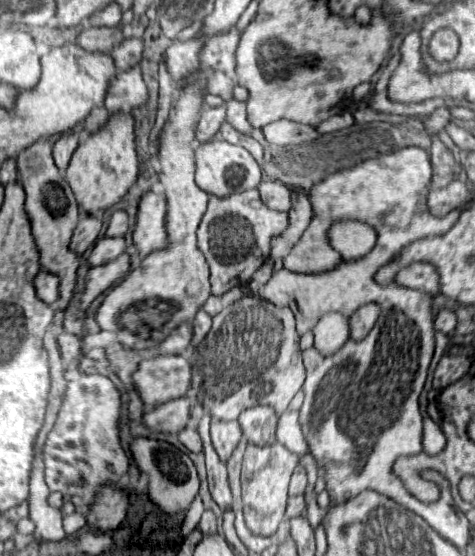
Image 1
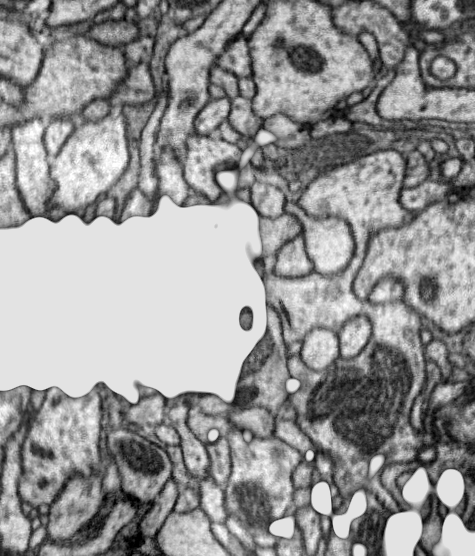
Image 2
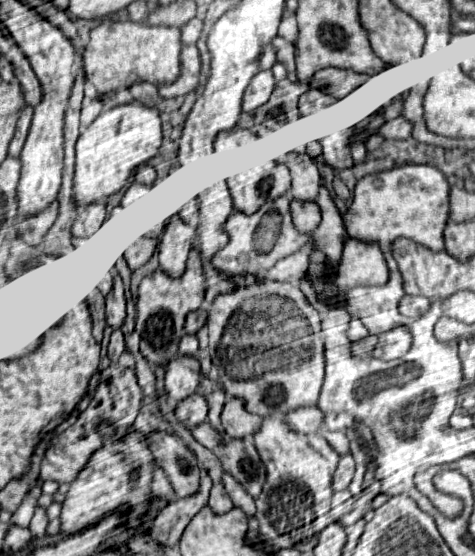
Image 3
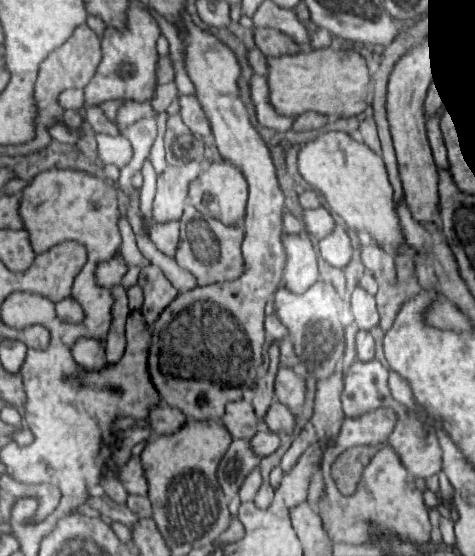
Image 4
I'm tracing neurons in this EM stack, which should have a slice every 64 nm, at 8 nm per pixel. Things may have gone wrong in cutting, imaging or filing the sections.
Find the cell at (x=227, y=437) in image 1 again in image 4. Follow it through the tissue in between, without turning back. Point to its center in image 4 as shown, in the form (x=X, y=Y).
(x=240, y=422)

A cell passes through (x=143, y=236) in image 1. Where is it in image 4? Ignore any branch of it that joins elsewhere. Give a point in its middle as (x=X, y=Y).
(x=300, y=272)

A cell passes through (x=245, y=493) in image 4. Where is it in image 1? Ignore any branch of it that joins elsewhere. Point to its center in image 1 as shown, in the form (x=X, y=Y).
(x=228, y=524)

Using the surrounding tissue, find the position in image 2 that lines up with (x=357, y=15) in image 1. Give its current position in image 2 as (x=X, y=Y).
(x=359, y=29)

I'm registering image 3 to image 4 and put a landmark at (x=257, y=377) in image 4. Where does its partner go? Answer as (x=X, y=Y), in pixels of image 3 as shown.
(x=219, y=366)

